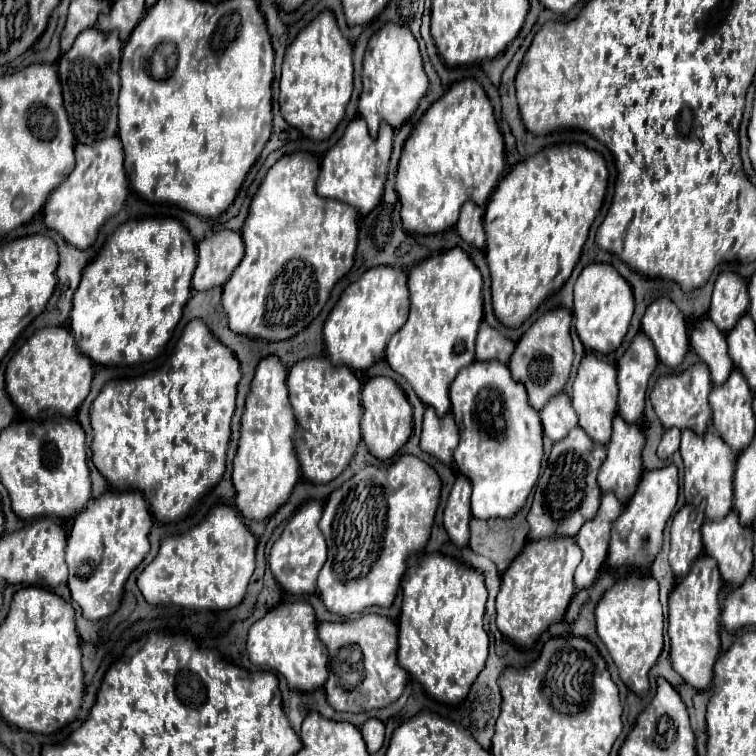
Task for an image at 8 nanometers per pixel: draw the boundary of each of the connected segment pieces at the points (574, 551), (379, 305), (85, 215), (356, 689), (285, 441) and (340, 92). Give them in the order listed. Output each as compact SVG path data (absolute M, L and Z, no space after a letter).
M572 537L530 541L502 575L502 587L496 597L496 625L500 633L516 645L530 647L552 623L562 623L568 603L576 593L574 571L580 559L582 551Z
M372 267L354 281L338 299L324 321L324 343L332 363L348 365L356 371L366 371L384 357L384 349L406 319L408 319L408 285L406 271L398 267Z
M108 137L94 145L78 143L76 145L76 167L64 179L64 183L60 183L60 187L56 187L56 191L52 191L52 195L48 197L48 203L44 205L44 223L48 229L54 229L76 249L88 249L90 245L94 245L100 227L122 209L126 195L128 195L128 183L126 183L126 173L124 173L124 149L120 147L120 139Z
M364 615L348 623L320 623L318 637L328 647L330 675L326 699L336 711L364 713L394 703L406 687L406 671L396 661L398 627L382 615Z
M278 357L262 359L246 399L242 431L234 457L232 483L236 489L236 507L246 519L270 519L290 497L300 479L300 465L292 447L294 413L286 389L288 371Z
M322 11L296 35L284 55L278 103L286 123L310 139L328 139L344 119L354 87L352 73L352 45L338 29L334 15L330 11Z

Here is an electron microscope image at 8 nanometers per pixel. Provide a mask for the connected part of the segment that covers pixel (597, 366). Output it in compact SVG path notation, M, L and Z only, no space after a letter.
M588 353L576 373L574 379L574 395L572 403L580 417L580 427L600 445L608 445L612 437L612 419L616 415L616 401L618 401L618 385L616 385L616 369L606 361L598 359L596 355Z

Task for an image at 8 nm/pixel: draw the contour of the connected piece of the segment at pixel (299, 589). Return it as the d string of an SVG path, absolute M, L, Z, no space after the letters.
M308 501L304 503L296 515L288 521L284 527L284 533L280 539L272 545L268 563L276 577L276 581L288 591L288 593L316 593L316 579L318 573L326 561L326 541L322 531L318 529L318 521L322 515L322 503L320 501Z

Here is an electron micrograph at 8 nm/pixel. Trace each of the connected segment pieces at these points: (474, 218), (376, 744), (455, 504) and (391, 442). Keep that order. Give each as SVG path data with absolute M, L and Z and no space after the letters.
M468 201L468 203L464 203L462 213L460 213L460 219L458 219L458 223L456 223L458 235L460 235L466 243L470 243L470 245L474 245L474 247L478 247L478 249L482 249L482 247L486 245L486 235L484 235L482 217L484 217L484 209L478 207L478 205L474 205L472 201Z
M368 719L362 727L360 727L364 741L368 745L368 753L376 753L382 743L384 743L384 723L378 719Z
M458 475L452 493L448 497L446 509L444 509L444 527L456 547L468 547L470 541L470 495L472 495L472 485L470 479L464 475Z
M372 377L362 389L362 439L368 451L386 461L410 439L412 433L412 407L404 393L398 389L396 381L390 377Z

